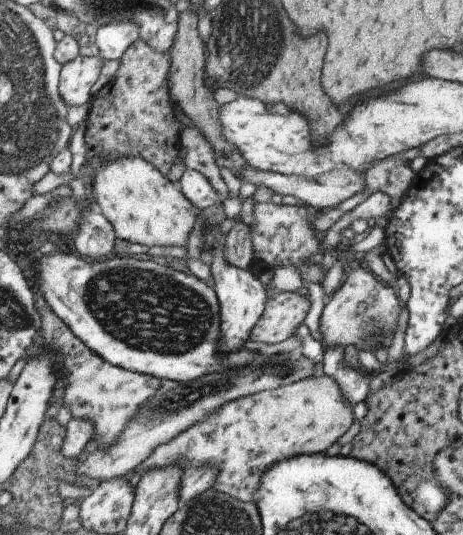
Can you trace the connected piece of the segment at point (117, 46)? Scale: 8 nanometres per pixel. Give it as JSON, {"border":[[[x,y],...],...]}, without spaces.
{"border":[[[128,20],[124,24],[120,22],[100,28],[94,40],[104,60],[120,62],[124,54],[130,50],[130,46],[134,46],[134,42],[140,40],[140,36],[142,36],[142,26],[136,24],[134,20]]]}

